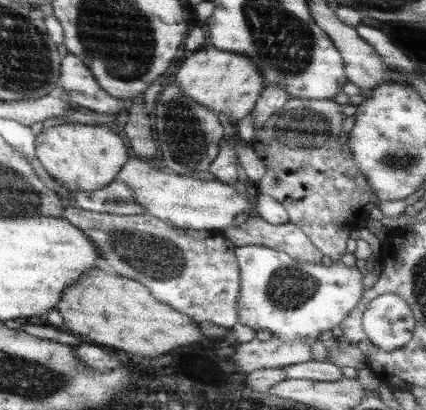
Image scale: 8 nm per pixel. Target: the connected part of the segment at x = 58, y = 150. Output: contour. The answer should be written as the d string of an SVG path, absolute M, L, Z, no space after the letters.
M79 123L55 125L37 133L34 138L35 159L50 177L69 193L90 193L115 179L123 162L130 156L120 134L99 125Z

